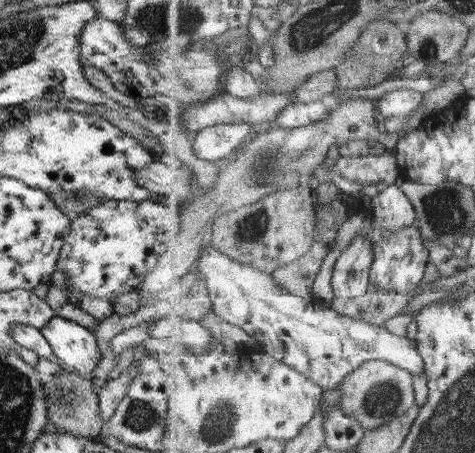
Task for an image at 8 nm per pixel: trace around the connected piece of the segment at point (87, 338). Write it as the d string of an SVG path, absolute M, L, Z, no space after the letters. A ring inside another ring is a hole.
M52 316L39 332L61 365L80 376L89 378L92 369L103 356L98 353L94 335L86 325Z

